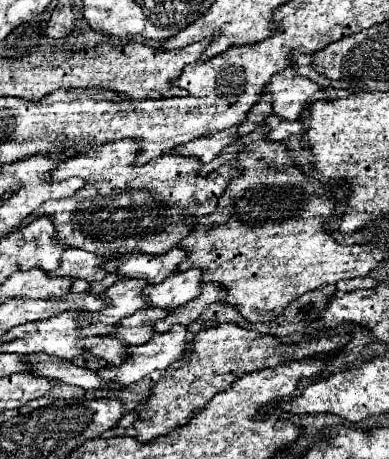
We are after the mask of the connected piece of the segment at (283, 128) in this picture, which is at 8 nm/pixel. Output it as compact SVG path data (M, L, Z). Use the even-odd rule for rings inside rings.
M269 115L265 119L265 123L271 127L271 131L267 135L269 141L285 141L289 135L303 131L301 121L287 121L287 119L281 119L281 117L275 117L275 115Z

